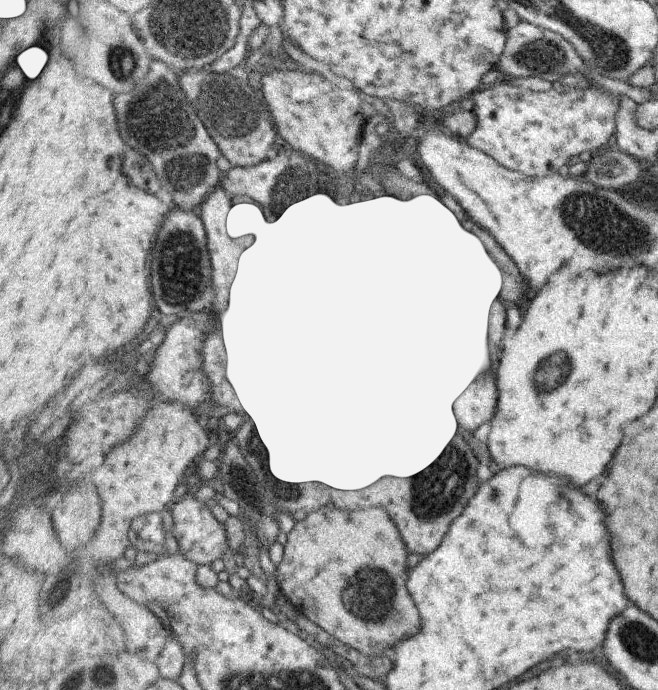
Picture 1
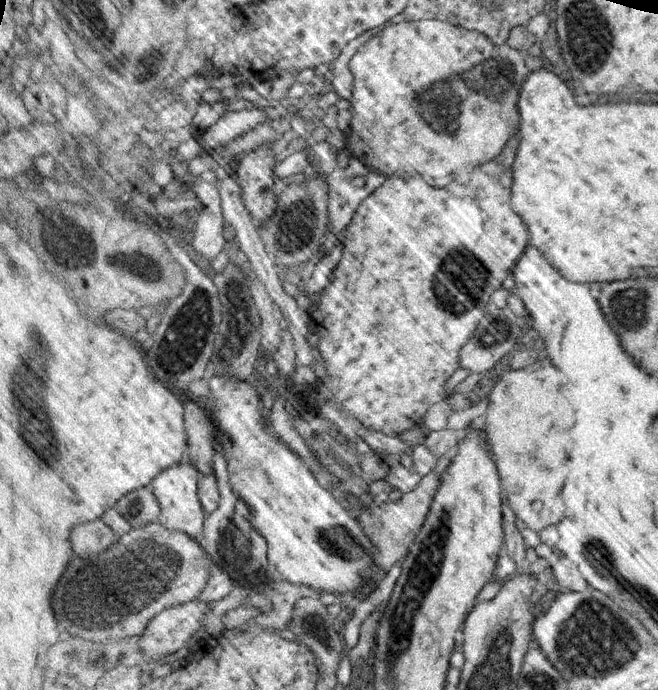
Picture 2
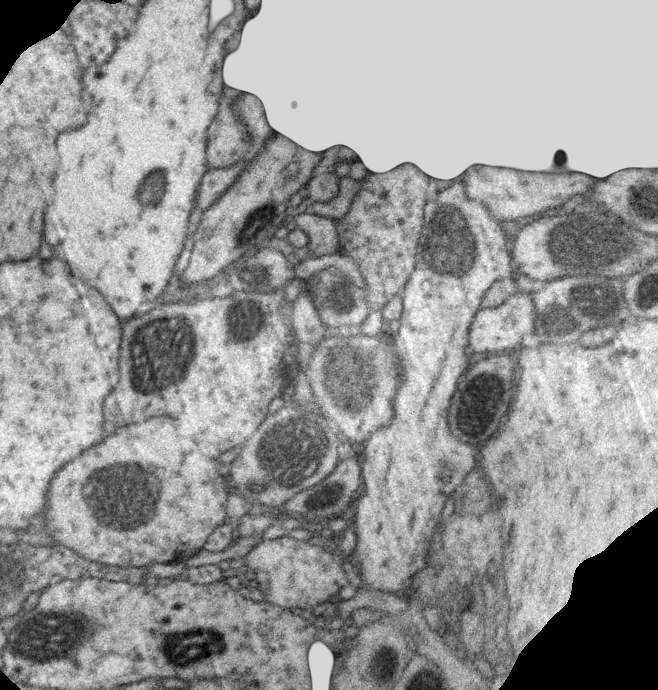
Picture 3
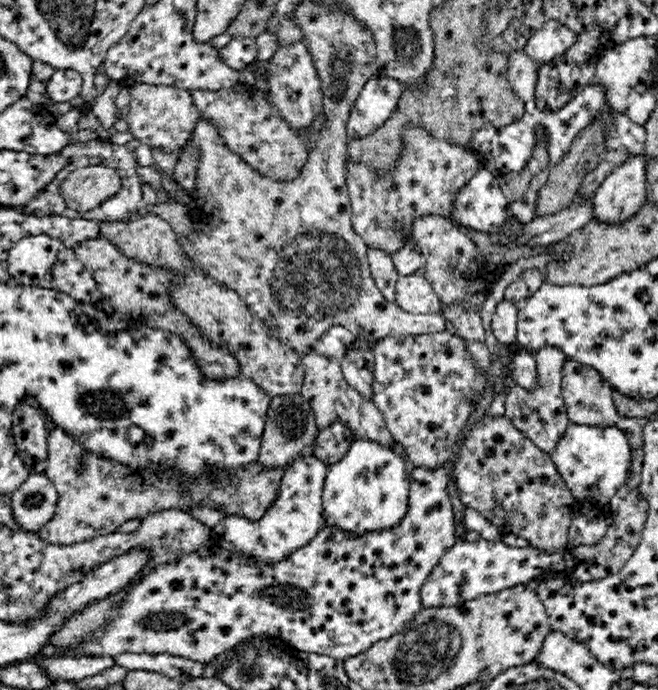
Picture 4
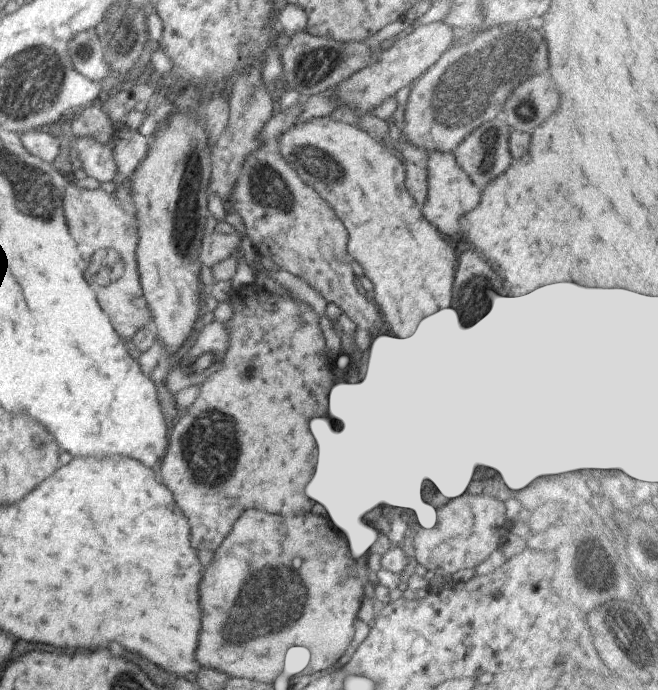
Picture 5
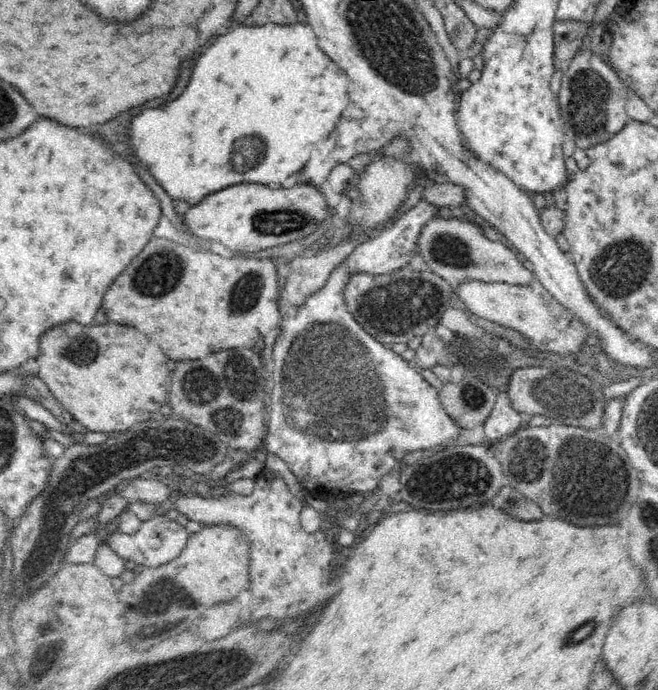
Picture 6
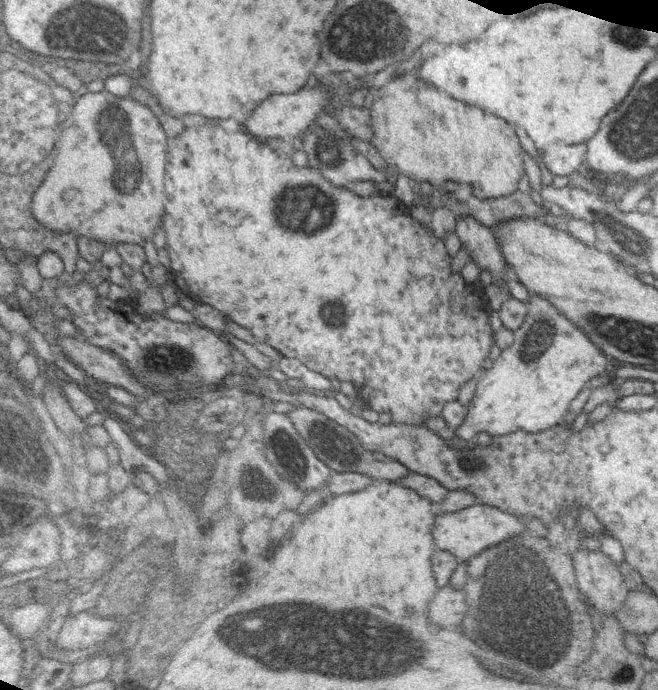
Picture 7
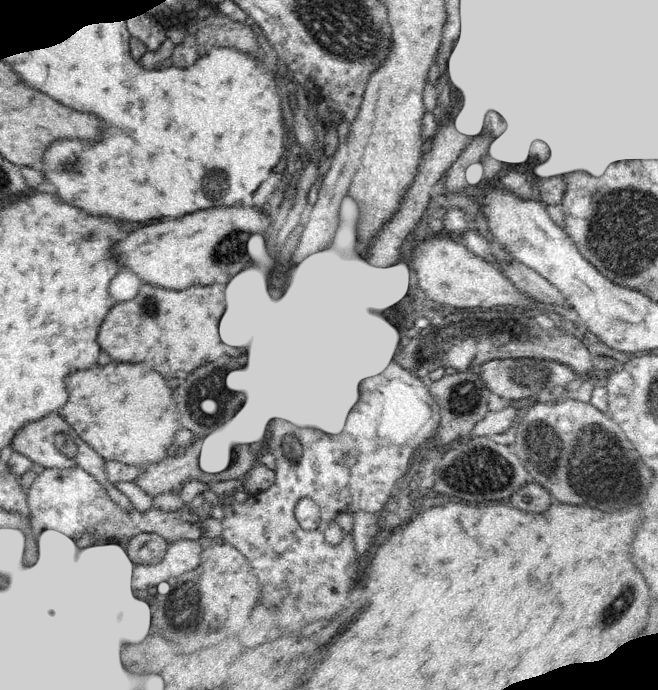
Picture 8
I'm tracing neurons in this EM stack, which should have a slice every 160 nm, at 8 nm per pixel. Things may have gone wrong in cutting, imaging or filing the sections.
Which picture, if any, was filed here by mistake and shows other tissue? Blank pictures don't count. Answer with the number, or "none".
4

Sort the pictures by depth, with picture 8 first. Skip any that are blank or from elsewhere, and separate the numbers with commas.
8, 6, 1, 3, 5, 2, 7

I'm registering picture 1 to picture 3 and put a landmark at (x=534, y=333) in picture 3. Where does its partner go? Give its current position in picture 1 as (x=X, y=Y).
(x=187, y=196)

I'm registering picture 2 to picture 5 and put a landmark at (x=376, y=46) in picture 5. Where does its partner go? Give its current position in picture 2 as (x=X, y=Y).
(x=235, y=633)

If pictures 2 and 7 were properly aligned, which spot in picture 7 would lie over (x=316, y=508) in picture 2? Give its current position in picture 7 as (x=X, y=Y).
(x=486, y=389)

